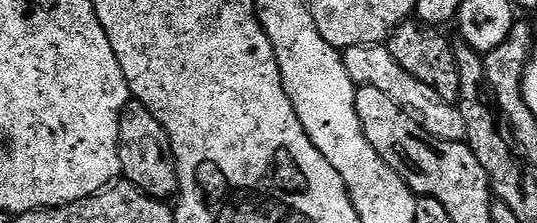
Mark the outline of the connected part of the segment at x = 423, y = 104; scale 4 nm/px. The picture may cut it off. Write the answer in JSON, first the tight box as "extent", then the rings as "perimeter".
{"extent":[343,45,467,142],"perimeter":[[[388,45],[352,46],[344,50],[343,57],[347,76],[351,76],[354,86],[379,88],[379,92],[391,96],[391,100],[395,100],[395,104],[406,114],[410,114],[432,138],[438,138],[444,142],[465,142],[467,124],[463,124],[463,112],[460,105],[442,102],[437,97],[435,88],[427,88],[423,80],[415,80],[411,72],[403,72],[395,56],[391,56]]]}

